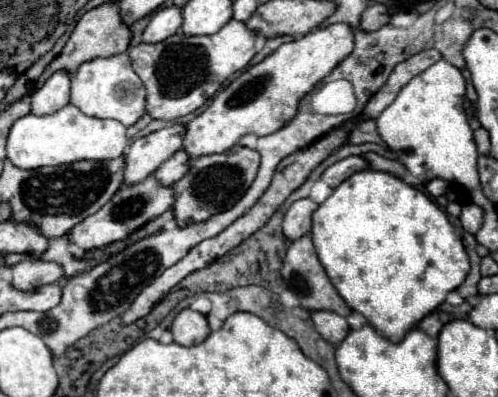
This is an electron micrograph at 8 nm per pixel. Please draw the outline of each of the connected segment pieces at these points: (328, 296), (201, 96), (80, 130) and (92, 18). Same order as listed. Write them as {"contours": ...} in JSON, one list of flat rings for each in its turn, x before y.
{"contours":[[[302,236,302,238,292,242,292,246,288,248,286,258,284,258,282,278,288,284,288,288,300,298,300,304,306,310,332,310,332,312,338,312,342,316,348,316,352,312,350,306,340,298,340,294,332,286,330,278,326,276,320,260,316,256,316,250,314,250,314,244,312,244,310,236]],[[230,20,220,32,210,36,186,36,182,32,156,42,130,48,134,72,146,86,146,112,152,118,176,120,192,114,206,104,234,72,244,70,256,54,254,42,258,34,240,20]],[[74,104,46,116,26,114,18,118,8,136,8,160,18,168,60,166,78,160,112,160,122,156,128,144,126,126,118,120,102,120,82,114]],[[106,2,106,4,100,4,100,6,92,8,92,10,88,10,88,12,78,20,78,24,76,24,74,32,70,34,70,38,68,38,64,50,60,52,60,56,54,58,54,62,46,68,46,72,44,72,42,78,38,80,36,88,38,88,50,74,54,74,54,72,58,72,58,70,68,70,68,72,74,74,74,72,78,70,78,66,80,66,82,62,86,62,86,60,90,60,90,58,100,58,100,56,106,58,106,56,114,56,114,54,126,52,128,46,130,46,130,42,132,42,132,36,134,36,132,30,122,22,118,4]]]}

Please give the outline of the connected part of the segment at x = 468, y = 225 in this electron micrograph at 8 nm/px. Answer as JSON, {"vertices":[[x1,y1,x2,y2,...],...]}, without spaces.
{"vertices":[[466,204,462,208,462,214,460,214,460,222,462,222,462,228,470,234,476,234,482,226,482,208,476,206,476,204]]}

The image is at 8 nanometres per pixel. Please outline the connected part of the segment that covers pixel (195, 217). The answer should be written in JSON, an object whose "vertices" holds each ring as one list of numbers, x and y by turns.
{"vertices":[[250,148,228,150,222,154,208,154,208,156,190,160,188,174,174,184,174,188,176,188,176,202,174,202,176,222,180,226,188,226,190,222,202,222,230,206,234,206,234,202,238,202,238,198,254,182,258,166,260,166,260,154]]}

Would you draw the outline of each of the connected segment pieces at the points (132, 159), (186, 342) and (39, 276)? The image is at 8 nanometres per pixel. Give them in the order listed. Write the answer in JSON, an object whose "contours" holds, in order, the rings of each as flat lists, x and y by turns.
{"contours":[[[174,124,164,130,156,130,148,136,136,138,126,148,126,172,124,184,142,182,148,174,154,174,174,152,182,148,186,126]],[[184,308,172,322,170,332,174,336,174,342,182,344,182,346,194,346,206,340,206,336,210,334,208,328,208,320,204,314]],[[24,260,14,266,12,286,18,290,34,290,44,284,60,282,64,278,64,268,58,262,44,260]]]}

